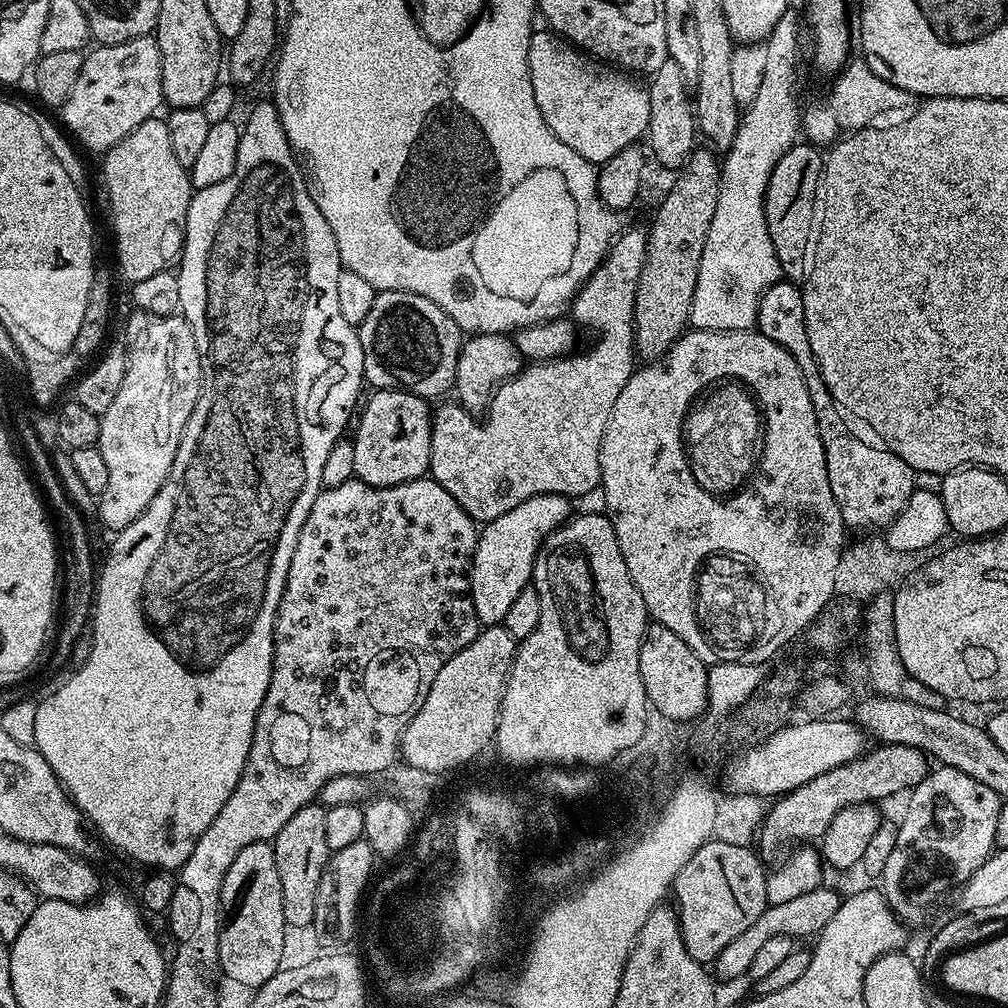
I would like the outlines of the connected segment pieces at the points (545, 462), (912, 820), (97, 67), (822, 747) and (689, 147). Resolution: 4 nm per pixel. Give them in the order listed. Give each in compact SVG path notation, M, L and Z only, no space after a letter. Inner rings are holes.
M642 227L621 231L620 235L612 241L612 247L608 249L606 259L590 274L590 278L585 280L580 286L580 291L570 305L570 316L581 329L589 328L596 335L596 341L589 346L585 352L577 351L575 354L561 356L559 360L546 360L543 362L532 362L521 367L518 375L507 380L505 384L497 388L492 401L489 402L486 415L483 417L484 424L473 413L467 412L460 407L459 403L444 404L439 409L435 409L432 418L432 437L430 438L430 462L428 472L432 479L436 480L450 497L466 512L470 519L477 522L487 522L506 514L506 510L514 510L518 502L526 502L526 498L537 496L538 494L558 494L569 498L584 496L587 492L597 491L600 488L600 447L602 446L602 434L606 430L606 418L610 418L610 410L614 410L614 402L618 402L618 394L622 394L622 386L632 377L634 371L634 325L632 315L634 314L634 302L636 301L636 291L638 290L638 278L642 274L644 257L648 254L648 234Z
M943 766L933 767L908 798L908 809L898 820L898 842L882 877L888 905L905 922L926 919L947 892L955 893L988 860L996 848L1002 803L997 792L974 782L970 774Z
M149 34L121 44L93 47L84 56L78 82L74 82L74 90L70 90L70 98L66 98L58 116L64 119L63 127L74 140L76 135L75 143L81 149L103 154L142 122L153 119L162 108L163 98L160 51L155 35Z
M827 718L806 725L788 725L765 736L752 747L745 747L739 753L741 756L737 755L723 769L723 787L729 793L738 795L779 798L787 792L793 792L798 786L806 786L806 782L818 778L818 774L826 774L826 770L849 764L865 751L866 736L851 719L838 719Z
M668 59L651 77L652 84L647 85L650 98L650 122L646 133L647 147L650 156L657 160L664 168L679 170L688 163L698 144L698 129L696 113L690 103L690 92L686 87L684 75L678 70L678 64ZM652 147L652 152L651 148Z

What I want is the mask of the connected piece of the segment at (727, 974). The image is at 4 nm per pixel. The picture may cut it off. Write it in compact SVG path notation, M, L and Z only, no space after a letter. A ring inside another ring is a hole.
M821 886L810 890L810 894L802 894L801 897L794 898L791 902L769 904L762 914L758 914L758 919L745 932L738 934L738 938L734 938L734 942L730 942L730 946L726 946L718 954L718 958L714 962L714 972L715 968L717 972L715 972L715 975L717 977L720 975L724 980L736 980L739 976L747 977L750 962L754 962L759 948L764 943L770 942L770 938L775 936L815 937L824 929L826 922L830 922L830 918L834 918L834 914L838 914L841 899L841 893L838 894L834 889L827 888L827 886Z

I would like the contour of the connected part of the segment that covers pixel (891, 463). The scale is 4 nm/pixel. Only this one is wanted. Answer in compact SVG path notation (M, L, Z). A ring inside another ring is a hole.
M783 278L771 284L760 299L754 328L788 351L794 362L798 362L802 378L806 378L810 402L814 402L814 418L818 418L818 430L822 446L826 450L826 474L830 474L830 490L834 490L834 498L842 510L845 529L888 529L898 518L902 506L910 502L910 494L916 491L917 471L902 462L902 458L898 458L894 452L889 452L883 446L875 448L848 429L848 424L844 421L845 413L824 385L820 367L816 365L816 359L810 350L803 291L793 281Z

